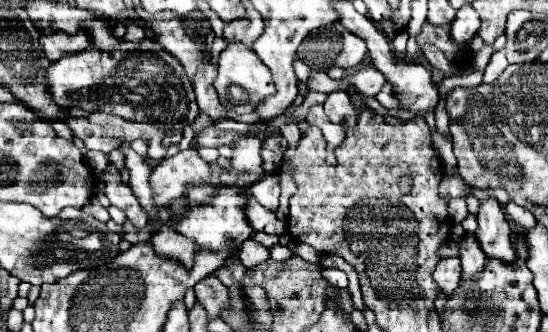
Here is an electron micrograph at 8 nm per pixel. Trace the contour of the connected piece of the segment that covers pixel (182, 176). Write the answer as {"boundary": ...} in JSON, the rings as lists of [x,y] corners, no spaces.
{"boundary":[[[195,149],[179,151],[171,161],[161,161],[151,175],[151,187],[157,205],[167,205],[171,199],[183,195],[183,185],[187,181],[207,183],[211,177],[211,167],[199,157]]]}

